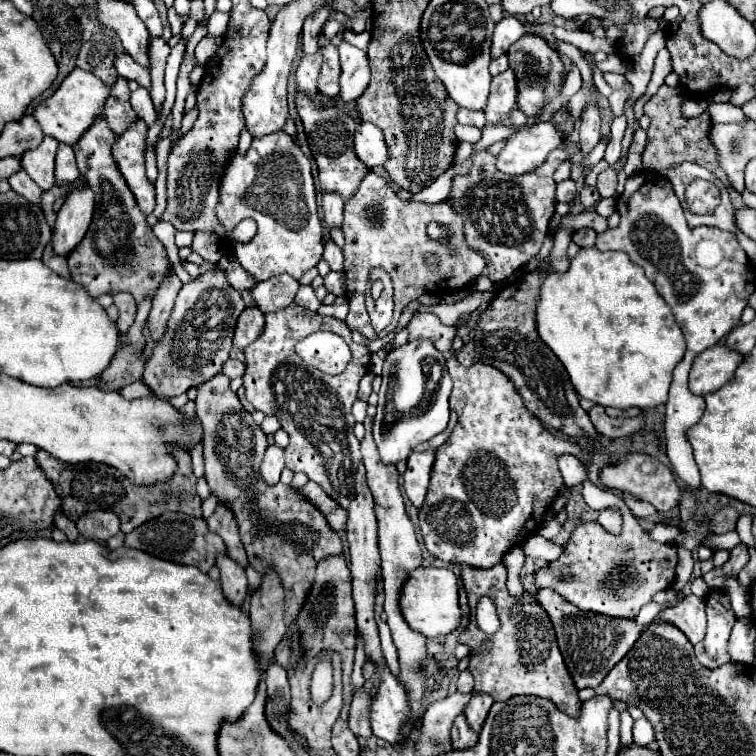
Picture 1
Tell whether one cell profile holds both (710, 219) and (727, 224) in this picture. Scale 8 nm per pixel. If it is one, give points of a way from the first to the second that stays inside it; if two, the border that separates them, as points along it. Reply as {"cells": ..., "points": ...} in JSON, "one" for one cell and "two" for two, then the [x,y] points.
{"cells":"one","points":[[719,221]]}

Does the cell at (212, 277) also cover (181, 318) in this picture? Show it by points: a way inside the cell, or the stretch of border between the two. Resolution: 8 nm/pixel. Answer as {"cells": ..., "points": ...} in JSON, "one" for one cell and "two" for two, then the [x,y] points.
{"cells":"one","points":[[181,311]]}

